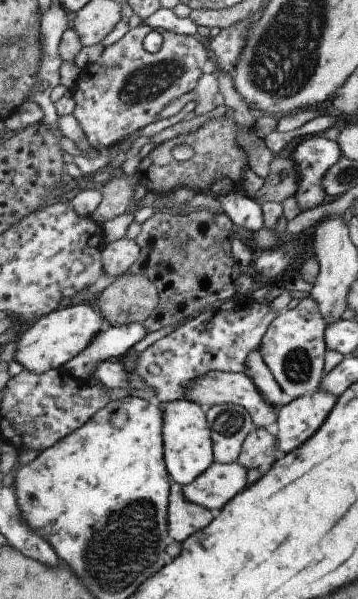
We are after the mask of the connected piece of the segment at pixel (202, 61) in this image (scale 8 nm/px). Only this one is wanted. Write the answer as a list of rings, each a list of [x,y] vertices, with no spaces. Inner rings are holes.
[[[138,25],[130,29],[120,40],[107,46],[99,58],[86,66],[80,72],[72,89],[75,107],[73,114],[80,121],[88,142],[93,148],[107,149],[121,143],[131,133],[140,131],[143,127],[151,125],[153,121],[159,121],[161,111],[173,103],[183,93],[189,93],[197,87],[199,79],[209,68],[209,55],[205,45],[194,36],[181,35],[174,31],[157,29],[149,25]],[[151,31],[158,31],[162,36],[161,48],[154,53],[145,49],[143,41]]]

